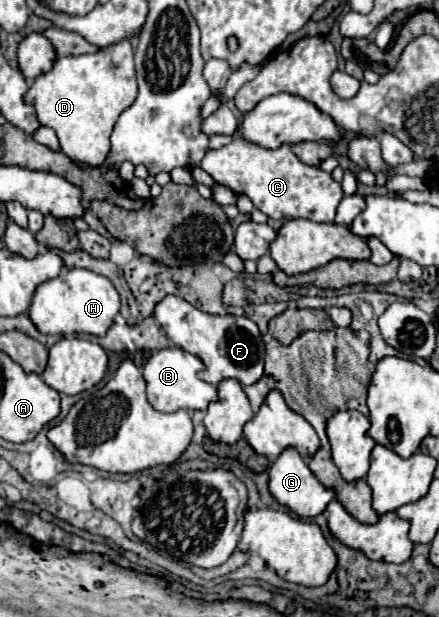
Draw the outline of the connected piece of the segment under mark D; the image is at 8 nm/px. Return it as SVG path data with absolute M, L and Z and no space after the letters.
M128 41L104 47L92 55L58 57L52 71L40 75L26 93L26 103L32 103L38 121L56 131L62 151L70 159L80 159L92 167L106 161L110 151L110 135L118 115L134 103L136 71L134 55Z

